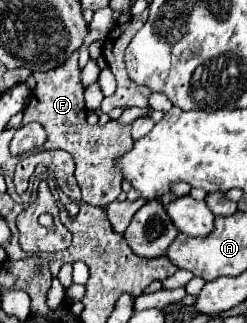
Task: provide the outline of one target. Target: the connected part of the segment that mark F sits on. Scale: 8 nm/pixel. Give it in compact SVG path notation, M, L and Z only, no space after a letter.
M77 53L71 61L63 63L57 69L35 73L37 89L31 95L29 105L23 110L23 123L39 121L47 131L45 149L65 149L75 159L75 179L81 189L83 201L97 207L107 207L121 193L123 175L115 169L113 159L123 153L123 149L131 149L131 125L121 125L109 121L107 125L91 127L85 121L85 103L83 103L83 85L79 79L81 71L77 65Z

